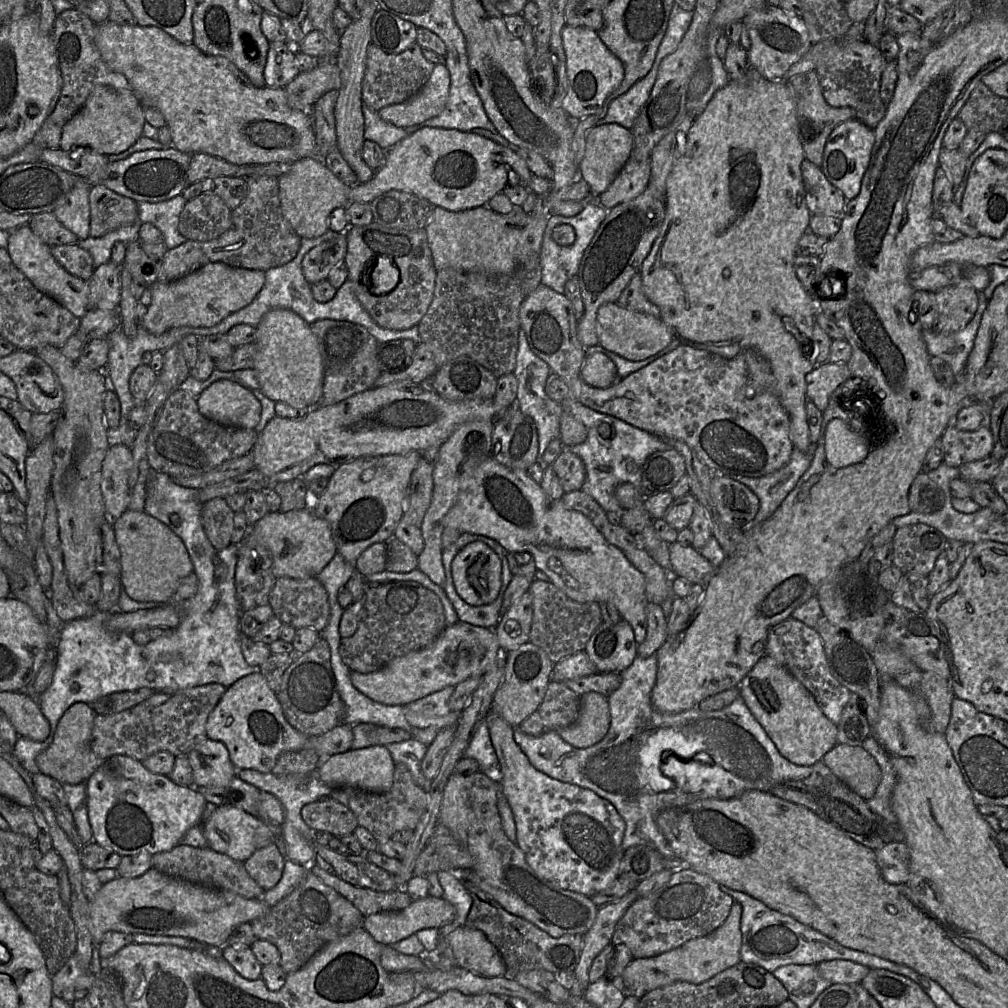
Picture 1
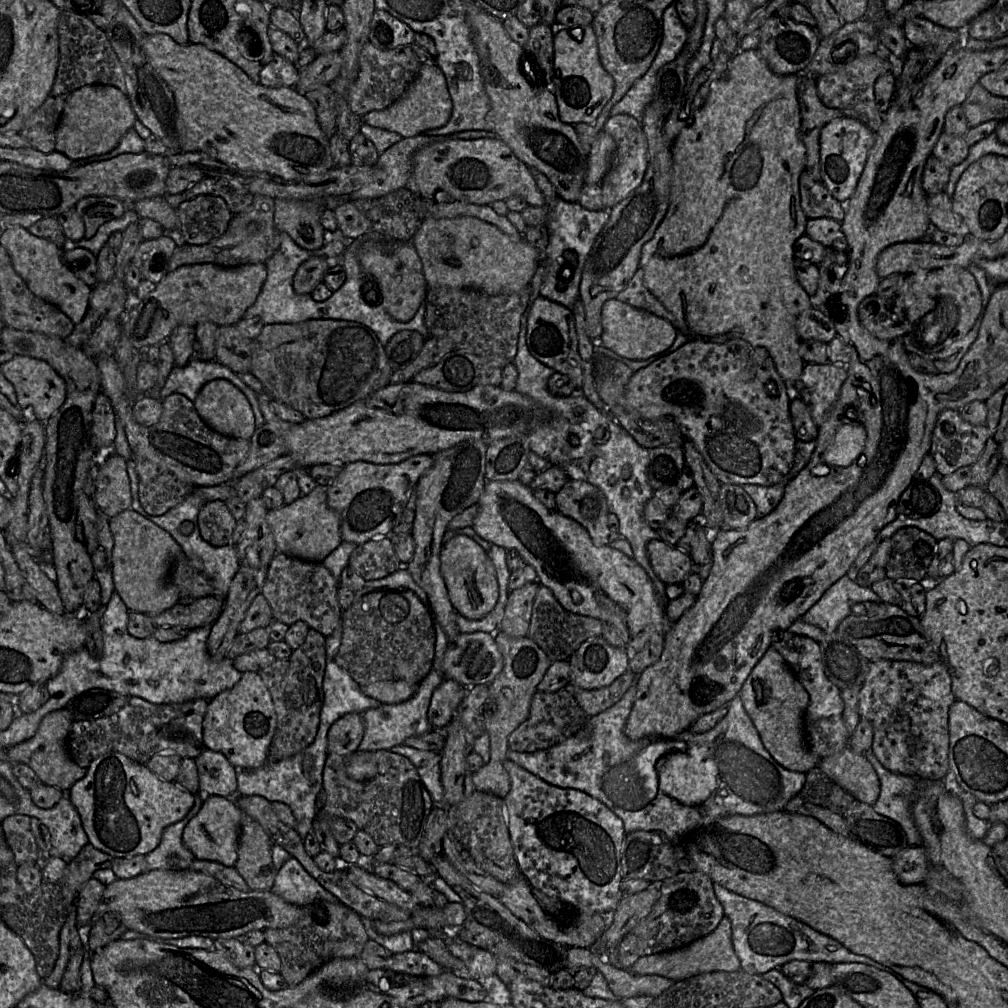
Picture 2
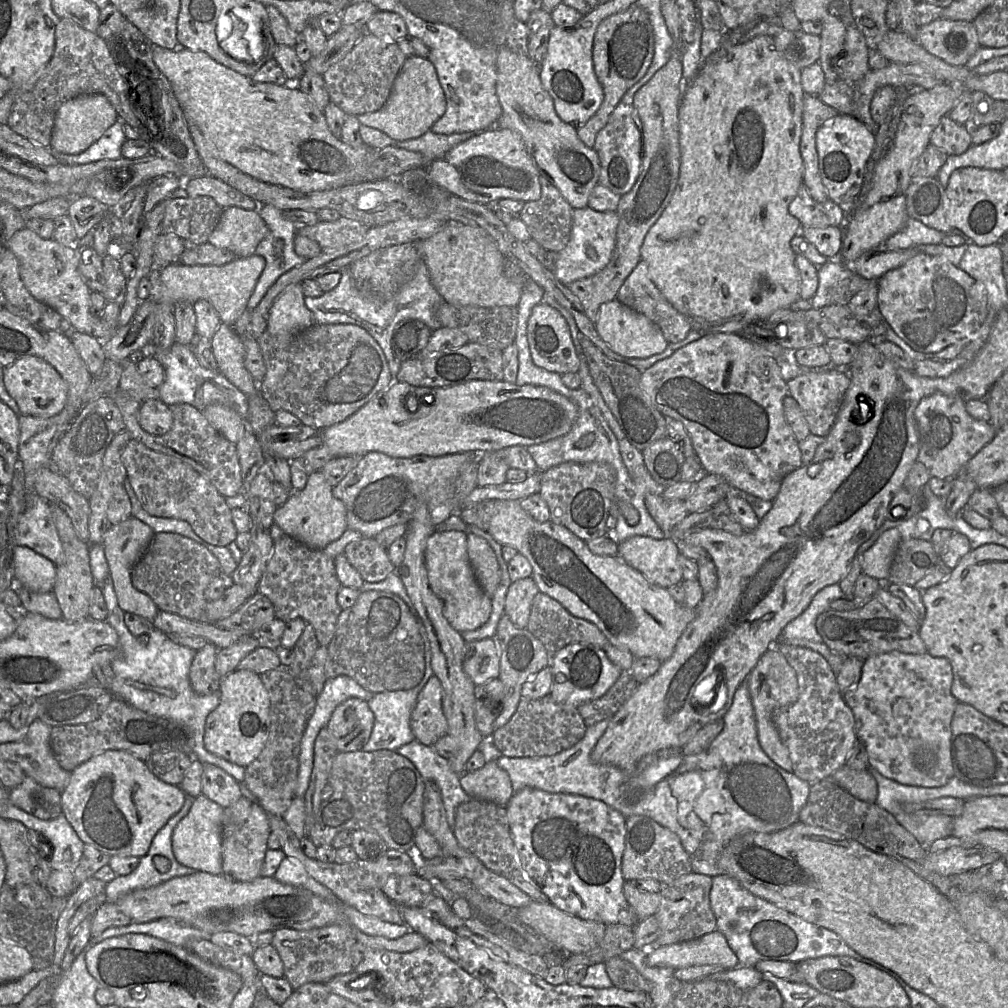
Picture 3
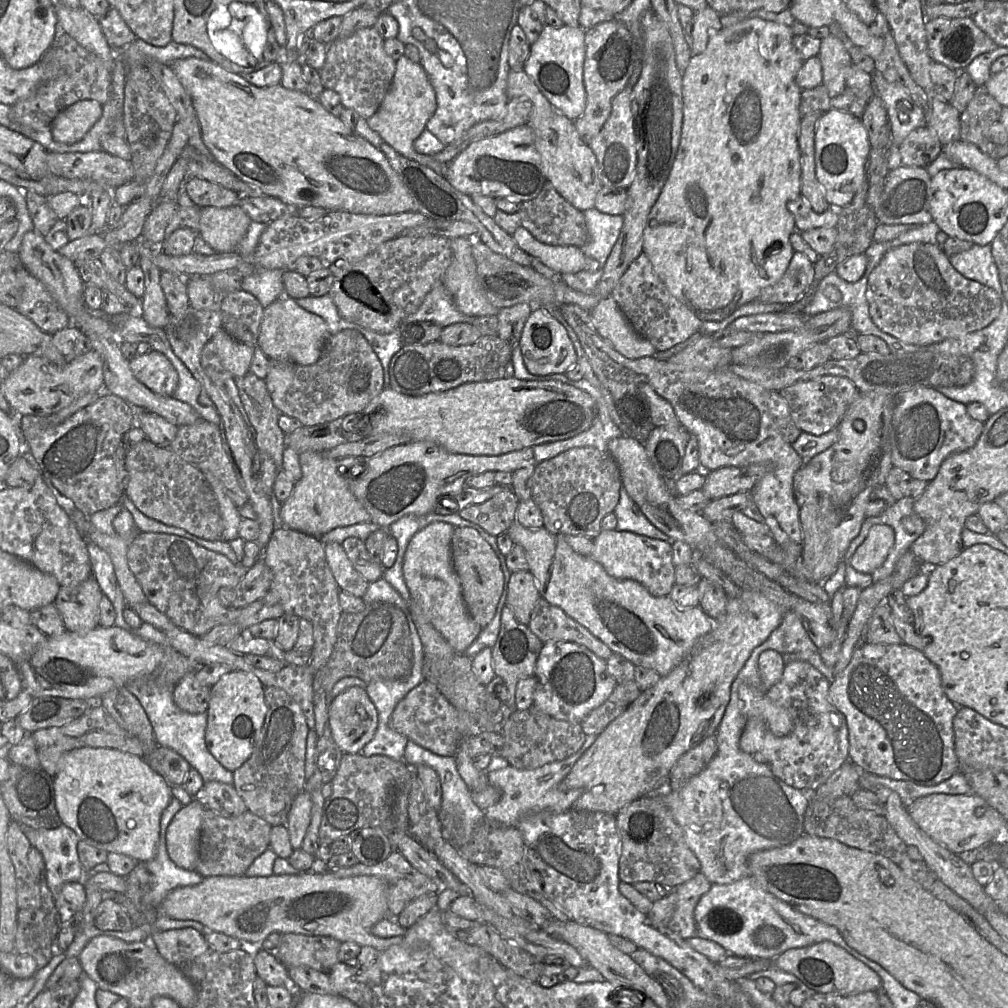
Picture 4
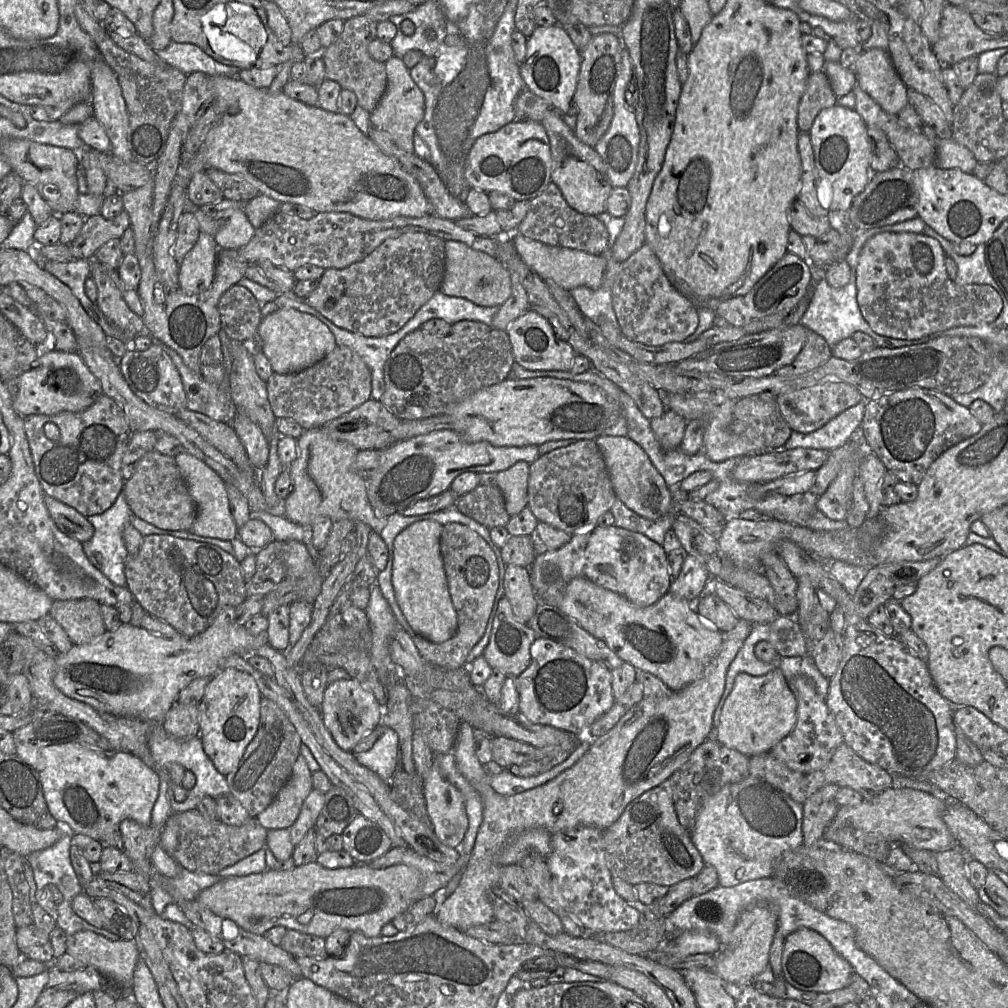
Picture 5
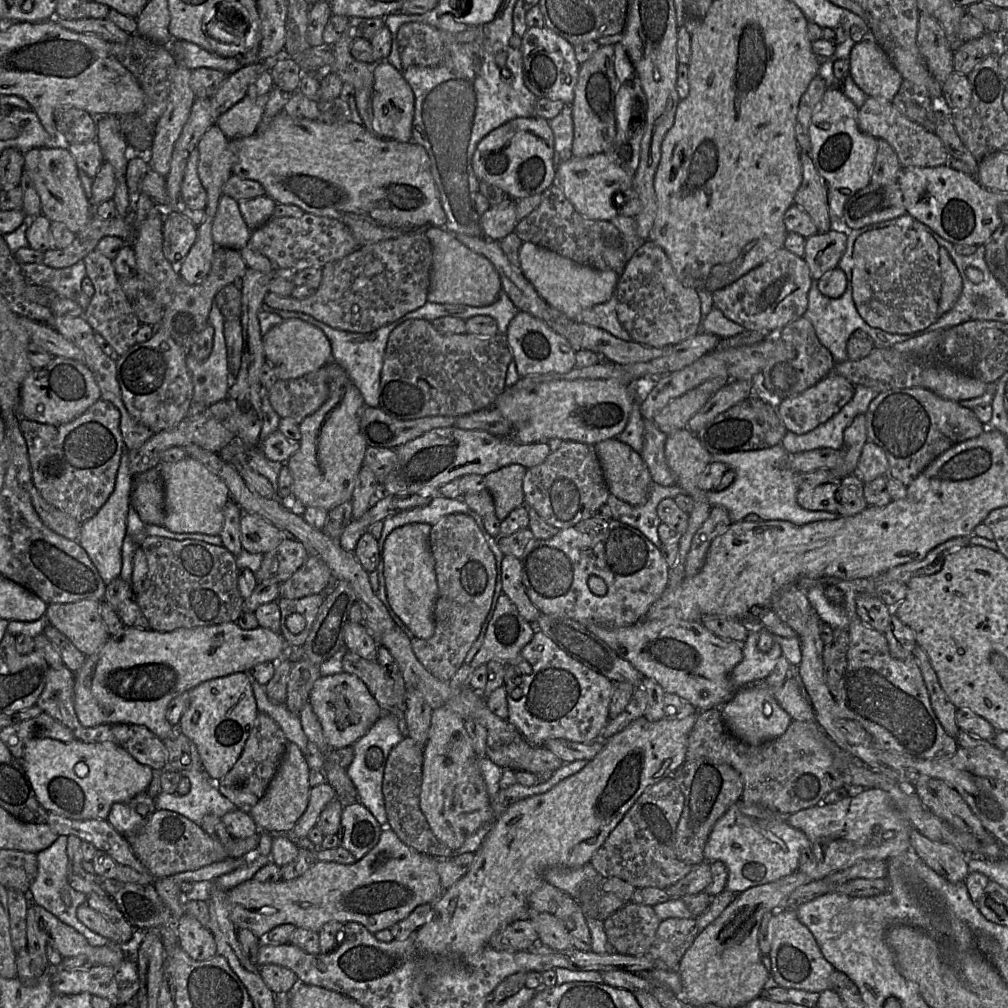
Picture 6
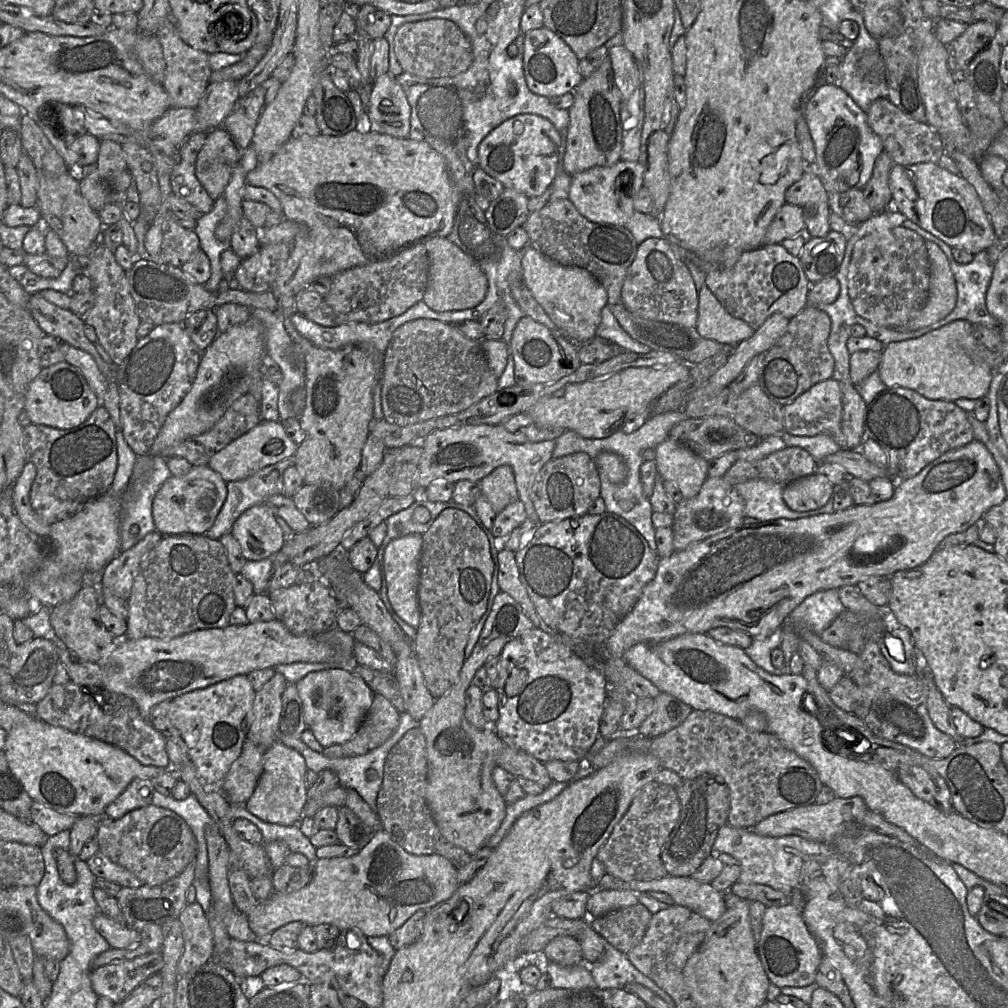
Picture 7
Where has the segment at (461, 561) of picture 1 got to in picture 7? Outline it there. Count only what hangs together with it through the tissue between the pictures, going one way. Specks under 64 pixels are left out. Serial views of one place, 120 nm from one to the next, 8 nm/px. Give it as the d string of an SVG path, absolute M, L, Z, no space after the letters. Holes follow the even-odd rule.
M412 533L392 540L385 548L383 556L388 599L396 614L415 629L420 623L418 583L421 549L422 535Z

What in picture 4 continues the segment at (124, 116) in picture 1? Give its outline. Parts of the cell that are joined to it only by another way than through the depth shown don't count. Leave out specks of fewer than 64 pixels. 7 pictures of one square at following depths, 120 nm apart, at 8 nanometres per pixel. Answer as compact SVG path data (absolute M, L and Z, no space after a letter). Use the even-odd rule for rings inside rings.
M81 100L62 110L51 124L53 139L64 144L82 140L101 118L102 106L96 100Z

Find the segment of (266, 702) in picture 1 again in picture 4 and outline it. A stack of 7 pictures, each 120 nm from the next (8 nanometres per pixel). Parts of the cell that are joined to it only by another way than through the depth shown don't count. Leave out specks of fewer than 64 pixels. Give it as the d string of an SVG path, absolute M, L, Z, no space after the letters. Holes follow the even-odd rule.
M230 671L211 687L205 744L214 758L231 772L240 768L255 748L267 712L264 688L254 674L244 671ZM357 686L331 700L328 718L333 739L343 753L360 753L378 728L378 711L366 690Z

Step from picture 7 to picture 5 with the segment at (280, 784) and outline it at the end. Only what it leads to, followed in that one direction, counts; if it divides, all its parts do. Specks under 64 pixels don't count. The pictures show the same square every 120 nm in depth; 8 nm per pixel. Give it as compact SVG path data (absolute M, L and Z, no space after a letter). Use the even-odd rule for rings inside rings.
M300 754L287 783L256 819L266 830L289 829L298 818L303 802L312 789L312 773Z

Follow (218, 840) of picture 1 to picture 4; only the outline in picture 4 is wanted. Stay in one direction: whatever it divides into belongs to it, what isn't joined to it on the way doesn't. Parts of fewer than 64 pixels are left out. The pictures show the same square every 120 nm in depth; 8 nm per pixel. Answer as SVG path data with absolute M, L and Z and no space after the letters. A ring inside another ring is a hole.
M194 798L174 815L167 828L167 853L171 860L182 869L195 871L205 810L206 807L201 798Z

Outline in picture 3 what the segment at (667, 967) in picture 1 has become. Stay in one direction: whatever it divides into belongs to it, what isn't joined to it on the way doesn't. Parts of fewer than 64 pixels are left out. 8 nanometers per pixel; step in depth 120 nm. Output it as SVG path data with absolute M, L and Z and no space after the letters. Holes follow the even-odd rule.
M714 930L700 938L649 948L646 964L650 967L670 967L674 970L692 966L721 966L724 970L739 965L723 933Z

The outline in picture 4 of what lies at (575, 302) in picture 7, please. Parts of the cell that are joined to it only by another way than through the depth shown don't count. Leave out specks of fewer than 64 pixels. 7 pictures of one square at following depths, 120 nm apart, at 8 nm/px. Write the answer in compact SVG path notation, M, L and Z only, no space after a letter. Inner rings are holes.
M518 227L512 238L528 255L538 258L545 266L556 273L594 272L599 268L596 259L586 256L577 246L554 246L539 242L528 230Z

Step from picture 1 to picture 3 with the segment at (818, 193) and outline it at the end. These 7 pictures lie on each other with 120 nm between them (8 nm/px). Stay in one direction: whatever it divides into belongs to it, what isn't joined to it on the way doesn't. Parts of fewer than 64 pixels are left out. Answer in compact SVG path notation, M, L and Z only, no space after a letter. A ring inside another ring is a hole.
M803 182L798 189L797 195L788 206L789 213L796 217L803 227L843 226L848 215L846 209L847 207L842 207L829 198L824 202L815 201Z

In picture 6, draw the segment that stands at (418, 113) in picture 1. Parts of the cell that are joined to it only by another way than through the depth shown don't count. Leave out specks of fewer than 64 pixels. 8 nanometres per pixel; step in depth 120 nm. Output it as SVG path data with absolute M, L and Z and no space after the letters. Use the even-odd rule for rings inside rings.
M387 60L374 65L373 114L374 125L383 138L395 139L400 142L412 141L412 123L415 110L415 96L409 83Z

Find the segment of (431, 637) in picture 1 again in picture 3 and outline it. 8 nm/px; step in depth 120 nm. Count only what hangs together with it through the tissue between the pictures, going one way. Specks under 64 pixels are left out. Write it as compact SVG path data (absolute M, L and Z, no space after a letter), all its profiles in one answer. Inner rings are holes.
M360 591L355 604L343 609L339 615L334 637L327 648L326 678L347 675L372 693L411 689L421 682L425 673L424 641L419 632L417 619L408 605L390 592Z

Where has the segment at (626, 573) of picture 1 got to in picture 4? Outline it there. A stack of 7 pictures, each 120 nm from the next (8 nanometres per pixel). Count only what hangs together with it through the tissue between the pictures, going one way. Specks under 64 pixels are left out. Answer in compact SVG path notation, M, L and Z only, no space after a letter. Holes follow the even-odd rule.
M518 521L511 524L506 531L514 544L522 546L526 552L526 559L529 564L530 573L534 576L537 589L540 597L546 600L553 606L562 609L569 617L575 620L577 623L585 627L591 634L606 644L612 653L619 654L633 663L635 666L641 666L657 672L661 677L669 674L692 650L696 642L709 633L713 627L714 622L704 613L704 611L698 606L682 608L674 603L668 596L655 597L649 593L649 591L640 583L630 579L618 579L609 575L604 567L598 562L591 559L589 556L581 555L575 552L564 540L564 535L556 535L550 533L545 527L538 529L528 529L522 526Z

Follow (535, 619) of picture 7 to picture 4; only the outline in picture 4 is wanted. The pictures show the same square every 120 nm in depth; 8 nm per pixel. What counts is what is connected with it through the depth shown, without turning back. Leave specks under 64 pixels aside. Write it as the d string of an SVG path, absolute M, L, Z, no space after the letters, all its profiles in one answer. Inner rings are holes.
M530 571L510 573L506 605L519 623L529 624L532 611L539 599L537 583Z

